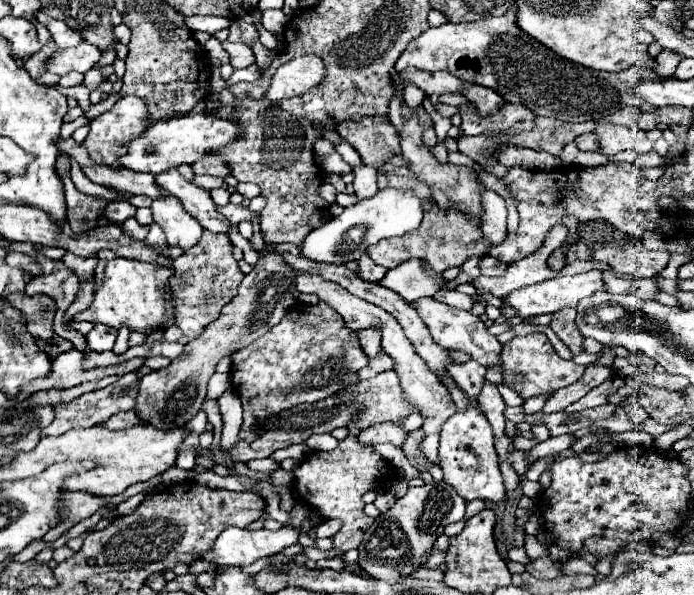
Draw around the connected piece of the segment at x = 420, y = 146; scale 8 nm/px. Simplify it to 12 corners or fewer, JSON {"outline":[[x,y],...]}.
{"outline":[[405,120],[401,158],[441,208],[481,218],[483,184],[467,166],[439,164]]}

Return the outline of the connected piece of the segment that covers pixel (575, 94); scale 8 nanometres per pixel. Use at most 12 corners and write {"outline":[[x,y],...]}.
{"outline":[[517,8],[429,28],[397,60],[537,116],[639,108],[649,68],[597,72],[517,26]]}

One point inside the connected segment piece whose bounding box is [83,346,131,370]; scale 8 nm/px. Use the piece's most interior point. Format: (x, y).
(91, 359)

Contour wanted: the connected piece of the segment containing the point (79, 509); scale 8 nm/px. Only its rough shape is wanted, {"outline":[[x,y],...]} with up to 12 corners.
{"outline":[[87,492],[67,494],[67,518],[45,534],[57,540],[71,526],[91,518],[107,498]]}

